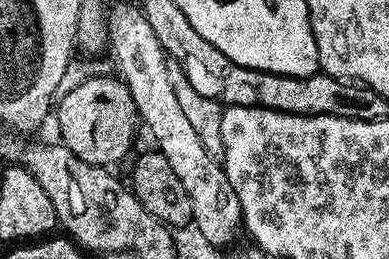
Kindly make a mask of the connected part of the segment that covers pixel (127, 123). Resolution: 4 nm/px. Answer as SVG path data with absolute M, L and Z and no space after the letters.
M97 75L77 83L65 96L60 96L55 107L57 127L61 130L60 142L79 161L87 161L96 167L112 168L133 147L133 138L139 129L139 114L132 100L128 85L120 78Z

